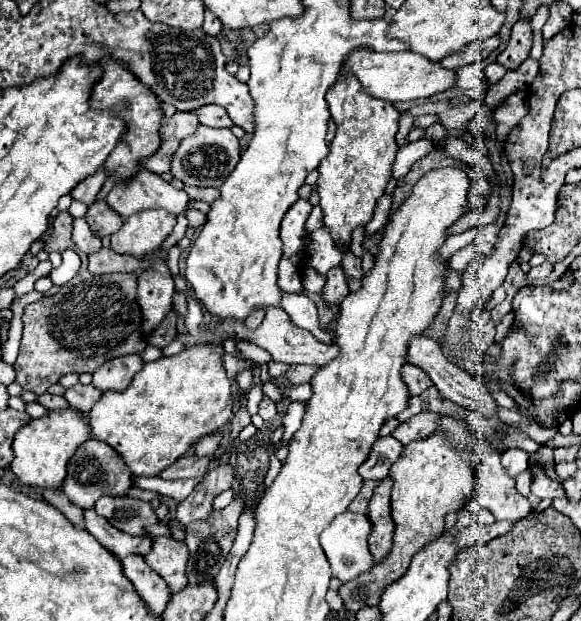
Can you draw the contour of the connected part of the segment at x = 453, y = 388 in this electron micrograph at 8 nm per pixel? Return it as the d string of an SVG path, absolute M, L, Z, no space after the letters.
M428 336L414 338L410 342L410 348L408 348L408 356L406 358L408 358L410 364L416 364L416 366L424 368L428 372L428 376L432 376L432 382L438 386L438 390L440 390L440 394L444 398L448 398L448 400L452 400L452 402L456 402L456 404L460 404L464 408L480 410L486 418L496 416L498 404L492 398L492 394L486 390L486 386L480 380L476 380L472 374L468 374L466 370L462 370L462 368L454 366L452 362L448 362L448 358L442 354L442 348L440 348L440 344L436 340L432 340Z

